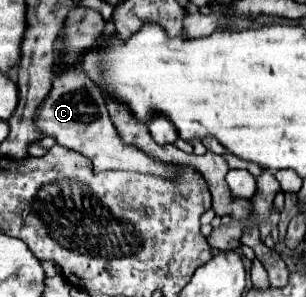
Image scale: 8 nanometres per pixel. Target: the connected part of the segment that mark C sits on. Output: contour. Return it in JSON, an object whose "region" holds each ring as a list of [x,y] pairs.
{"region":[[[68,71],[64,75],[54,77],[52,89],[44,97],[44,103],[40,103],[34,123],[36,123],[36,129],[44,137],[54,137],[58,145],[86,155],[92,161],[94,171],[124,169],[124,171],[162,175],[162,177],[170,177],[170,179],[176,177],[174,165],[158,163],[158,161],[150,159],[146,153],[142,153],[140,149],[124,145],[120,141],[120,137],[108,117],[106,99],[102,97],[100,89],[82,71]]]}

